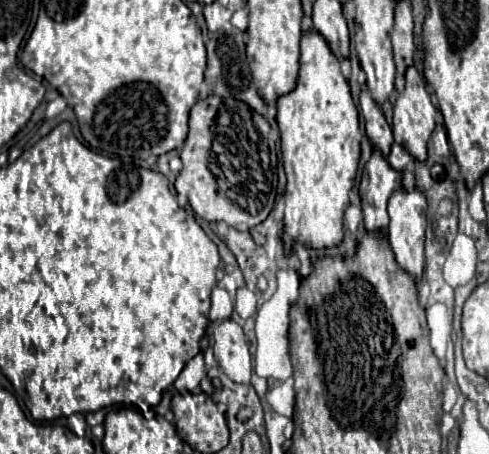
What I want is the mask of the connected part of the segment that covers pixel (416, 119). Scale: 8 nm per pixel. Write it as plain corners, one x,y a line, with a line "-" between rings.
409,67
405,73
405,89
397,93
395,111
393,111
393,133
395,141
405,145
405,149
419,161
427,159
427,141
435,127
435,107
431,103
429,93
425,91
425,79
419,75
415,67

